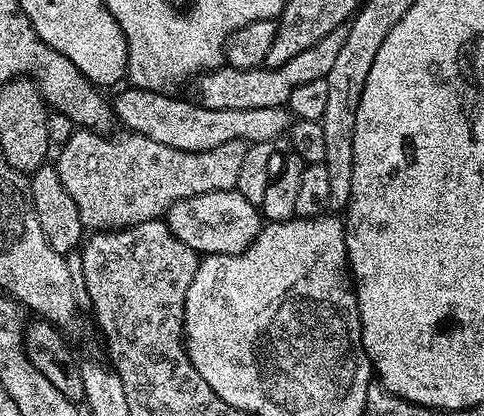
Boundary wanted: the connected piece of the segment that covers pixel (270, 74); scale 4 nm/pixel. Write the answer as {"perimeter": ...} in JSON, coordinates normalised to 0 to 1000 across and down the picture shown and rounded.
{"perimeter":[[[707,65],[684,75],[651,113],[634,113],[634,123],[610,132],[595,151],[574,166],[533,161],[529,166],[488,166],[475,156],[426,171],[405,188],[405,240],[430,262],[444,267],[519,267],[527,257],[595,255],[601,226],[624,200],[645,200],[651,190],[671,190],[684,159],[696,144],[700,120],[717,96],[717,67]]]}

